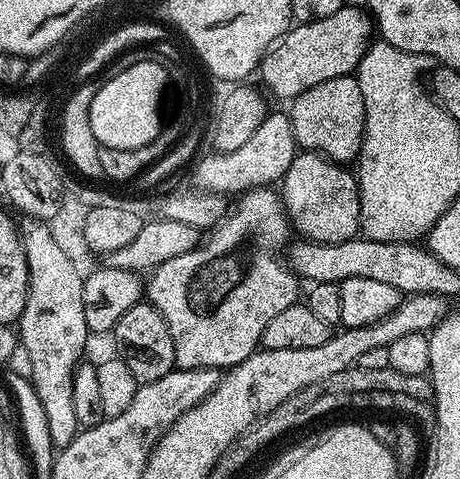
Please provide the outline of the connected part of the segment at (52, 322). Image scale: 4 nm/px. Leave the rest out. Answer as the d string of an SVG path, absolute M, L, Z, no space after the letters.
M31 218L25 222L21 224L20 234L30 280L24 313L16 324L16 334L21 350L26 350L26 359L30 362L28 378L34 384L48 417L49 436L55 448L61 449L67 447L80 430L72 406L72 377L83 358L82 350L88 338L82 296L84 275L78 272L69 253L54 240L45 222Z

